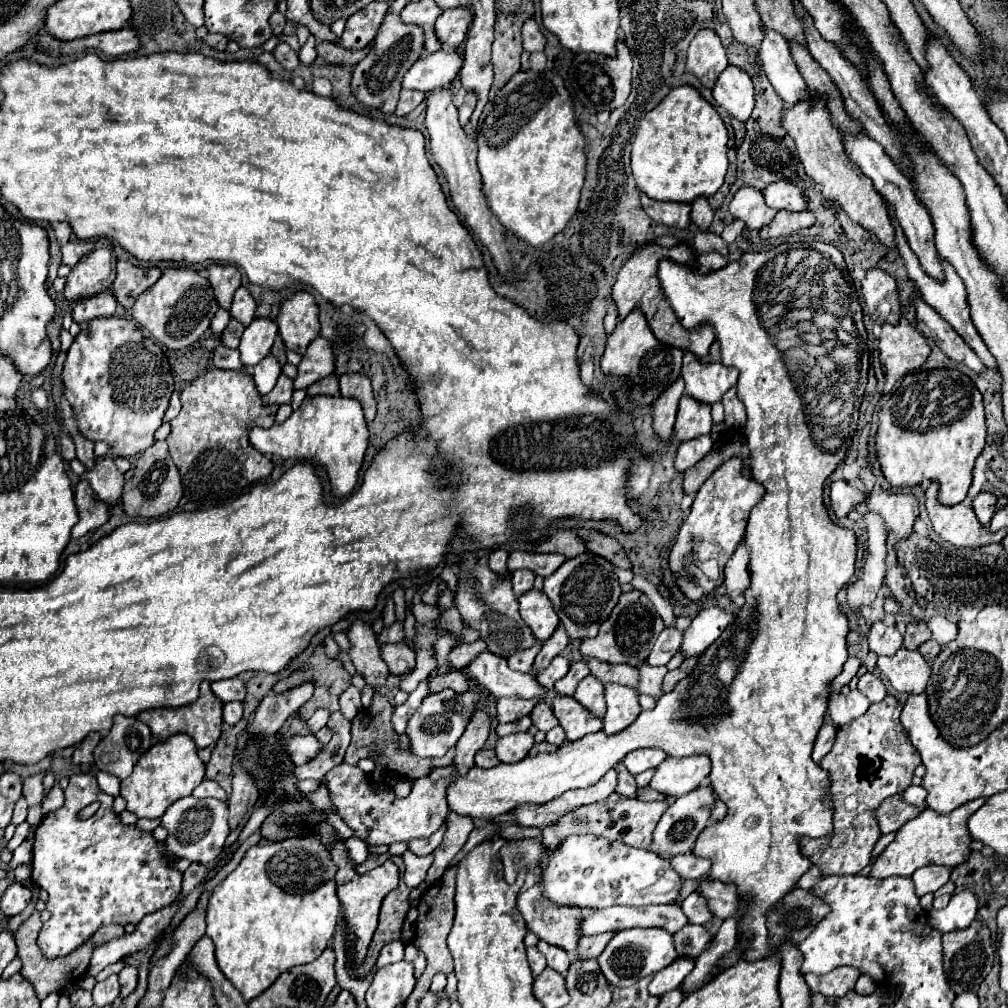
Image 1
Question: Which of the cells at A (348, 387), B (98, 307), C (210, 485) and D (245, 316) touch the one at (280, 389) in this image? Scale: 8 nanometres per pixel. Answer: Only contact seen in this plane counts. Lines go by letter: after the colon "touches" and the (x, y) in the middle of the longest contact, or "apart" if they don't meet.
A: apart
B: apart
C: touches (267, 406)
D: apart

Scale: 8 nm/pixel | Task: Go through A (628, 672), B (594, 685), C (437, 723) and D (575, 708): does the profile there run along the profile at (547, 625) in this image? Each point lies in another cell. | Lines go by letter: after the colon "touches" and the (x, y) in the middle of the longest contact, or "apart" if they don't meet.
A: apart
B: apart
C: apart
D: apart

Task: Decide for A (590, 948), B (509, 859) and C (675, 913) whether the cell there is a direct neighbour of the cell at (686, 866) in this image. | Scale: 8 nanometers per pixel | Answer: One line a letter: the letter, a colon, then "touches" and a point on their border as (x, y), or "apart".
A: apart
B: touches (676, 872)
C: apart

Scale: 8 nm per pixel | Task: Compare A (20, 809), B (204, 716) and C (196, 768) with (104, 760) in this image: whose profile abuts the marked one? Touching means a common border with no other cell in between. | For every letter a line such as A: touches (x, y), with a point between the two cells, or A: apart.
A: apart
B: touches (147, 727)
C: touches (137, 760)

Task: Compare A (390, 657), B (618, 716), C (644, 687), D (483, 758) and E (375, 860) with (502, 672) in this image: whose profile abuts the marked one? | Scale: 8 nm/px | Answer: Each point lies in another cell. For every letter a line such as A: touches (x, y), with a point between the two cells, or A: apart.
A: apart
B: apart
C: apart
D: apart
E: apart

